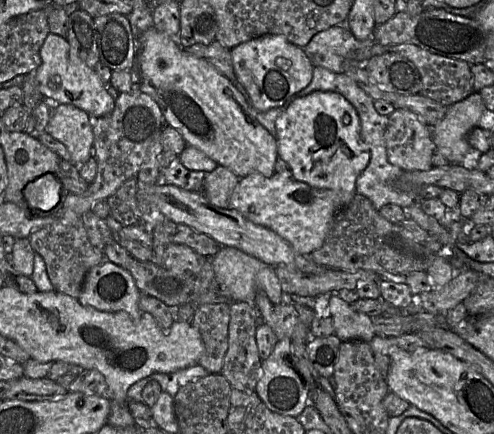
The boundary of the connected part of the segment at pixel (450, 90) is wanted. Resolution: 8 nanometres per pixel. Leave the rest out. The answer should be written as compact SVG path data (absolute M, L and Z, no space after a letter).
M394 44L385 46L389 46L389 52L402 55L416 66L422 82L420 94L449 107L467 98L474 92L471 64L466 61L434 54L414 44Z

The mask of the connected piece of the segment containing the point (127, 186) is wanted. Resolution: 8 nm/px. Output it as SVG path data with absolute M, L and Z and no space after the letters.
M127 179L116 192L106 199L110 215L122 226L133 226L140 223L140 211L137 204L138 180Z

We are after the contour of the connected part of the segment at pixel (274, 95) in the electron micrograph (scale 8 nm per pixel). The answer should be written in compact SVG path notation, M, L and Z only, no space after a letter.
M264 35L241 43L230 49L233 69L238 81L250 97L253 107L265 112L275 107L281 107L294 94L306 88L313 77L313 64L304 49L292 44L283 35Z

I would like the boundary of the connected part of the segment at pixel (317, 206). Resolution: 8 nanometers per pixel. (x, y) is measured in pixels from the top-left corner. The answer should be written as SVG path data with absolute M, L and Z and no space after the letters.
M290 169L281 173L275 172L268 178L259 173L250 173L240 178L230 197L228 209L237 210L249 221L274 231L286 240L296 253L302 255L310 255L323 245L330 226L339 211L338 195L335 192L295 180Z

